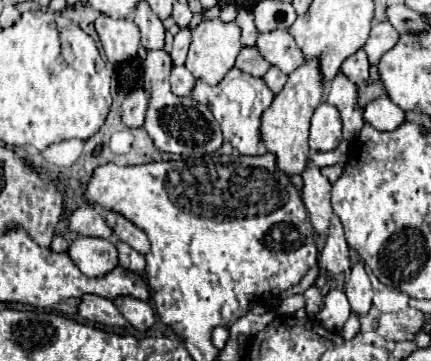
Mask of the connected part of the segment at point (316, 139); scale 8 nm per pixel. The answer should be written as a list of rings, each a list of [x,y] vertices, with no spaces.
[[[322,102],[312,116],[308,144],[312,150],[328,152],[328,150],[334,150],[340,142],[342,142],[340,114],[336,112],[334,106],[330,106],[328,102]]]

